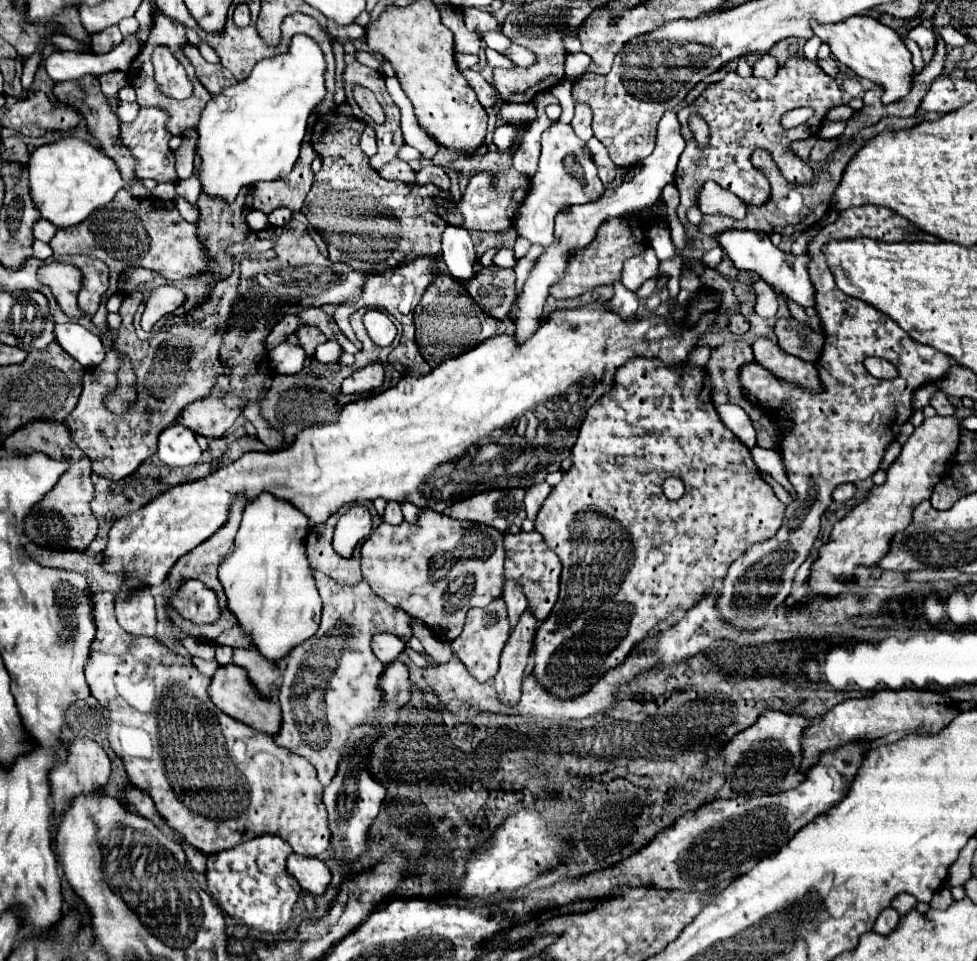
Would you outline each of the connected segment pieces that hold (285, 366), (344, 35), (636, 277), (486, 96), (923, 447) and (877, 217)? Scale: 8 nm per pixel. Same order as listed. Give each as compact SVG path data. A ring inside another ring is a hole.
M282 342L272 352L268 352L268 358L270 358L270 364L272 364L272 368L276 372L280 372L280 374L296 374L296 372L300 372L304 368L306 354L304 354L302 346Z
M334 24L334 38L338 40L358 40L362 36L364 36L364 28L358 24L350 24L350 26Z
M648 246L646 252L642 252L640 256L626 260L626 264L622 268L622 284L628 290L636 292L648 278L654 278L658 274L658 264L660 264L660 260L656 258L654 250Z
M464 70L462 74L464 74L464 78L468 80L468 84L474 88L474 92L476 92L480 104L482 104L484 108L494 108L496 102L498 102L494 86L490 86L490 84L488 84L476 70ZM492 102L494 102L494 106L490 106Z
M954 416L926 418L888 468L886 482L882 486L872 486L868 496L834 524L830 540L818 548L818 556L810 568L808 592L814 598L838 598L844 594L844 580L854 578L856 568L878 566L890 552L890 540L910 524L912 510L922 500L930 498L934 484L946 472L946 462L952 458L952 452L958 450L958 422L960 420Z
M862 206L842 212L836 222L820 228L808 242L808 272L816 290L816 310L820 312L826 336L822 354L816 360L824 384L820 394L798 386L794 388L794 384L776 378L758 362L748 362L740 368L738 378L746 396L764 408L772 420L792 420L792 428L782 438L782 460L788 480L796 490L796 500L788 504L784 522L776 536L746 548L746 552L728 568L722 588L718 590L716 608L722 622L740 632L766 628L768 618L788 598L796 570L812 552L812 544L820 532L820 518L832 502L832 490L844 482L866 480L878 470L884 450L898 436L900 426L912 416L912 394L928 382L938 382L950 368L950 358L946 354L910 340L910 336L906 336L906 332L902 332L902 328L898 328L898 324L894 324L886 314L862 300L846 296L836 286L826 258L822 256L822 244L828 240L868 236L896 242L904 240L906 232L916 232L906 218L888 208ZM868 356L892 362L900 376L894 380L878 380L870 376L864 368Z

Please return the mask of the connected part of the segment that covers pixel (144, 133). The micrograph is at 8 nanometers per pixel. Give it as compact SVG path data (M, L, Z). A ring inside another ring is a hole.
M140 108L138 118L132 124L120 124L120 140L130 150L130 154L136 158L134 174L138 178L152 178L156 182L176 182L176 170L174 170L174 154L168 148L170 134L166 132L166 112L160 108Z

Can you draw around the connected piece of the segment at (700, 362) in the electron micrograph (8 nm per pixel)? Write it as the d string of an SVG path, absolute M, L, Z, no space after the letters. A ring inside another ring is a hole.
M702 346L702 348L694 348L694 350L690 352L688 362L690 362L690 364L694 364L694 366L698 366L698 368L704 368L708 358L710 358L710 348Z

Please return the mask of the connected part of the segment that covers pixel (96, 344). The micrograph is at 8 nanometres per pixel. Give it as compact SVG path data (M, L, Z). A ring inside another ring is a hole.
M56 324L54 340L84 368L94 368L104 360L102 340L80 324Z

